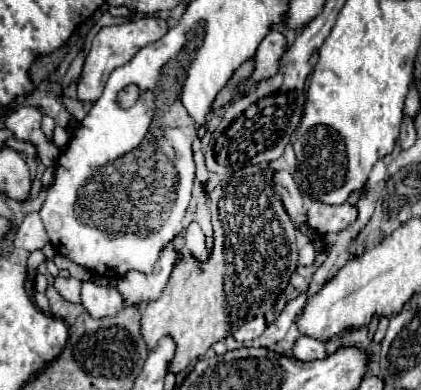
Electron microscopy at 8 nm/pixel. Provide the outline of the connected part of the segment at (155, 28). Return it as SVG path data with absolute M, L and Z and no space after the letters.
M144 16L136 22L124 22L120 26L108 26L108 28L102 28L94 42L92 42L92 48L86 56L86 62L84 62L84 70L78 78L78 100L84 100L84 102L96 102L100 96L102 96L102 90L104 90L104 84L108 80L108 76L112 74L112 70L116 70L118 66L126 64L128 60L132 60L136 56L138 50L142 50L144 46L160 40L164 34L166 34L168 26L162 18L158 16Z

